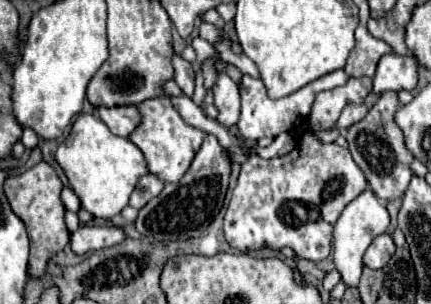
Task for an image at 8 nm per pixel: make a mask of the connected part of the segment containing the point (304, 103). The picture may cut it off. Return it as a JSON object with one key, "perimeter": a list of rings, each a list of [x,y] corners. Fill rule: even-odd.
{"perimeter":[[[343,69],[339,71],[333,71],[329,75],[323,75],[321,79],[315,79],[313,83],[305,85],[303,89],[283,97],[283,99],[269,99],[267,93],[265,93],[265,85],[261,79],[253,79],[249,75],[243,77],[243,83],[241,83],[241,117],[239,117],[239,135],[245,139],[245,141],[257,141],[261,137],[277,137],[279,133],[283,131],[291,131],[293,127],[301,125],[307,117],[309,117],[309,111],[311,111],[311,105],[313,105],[313,99],[317,93],[321,91],[327,91],[327,89],[335,89],[339,85],[345,85],[347,83],[347,75]]]}

